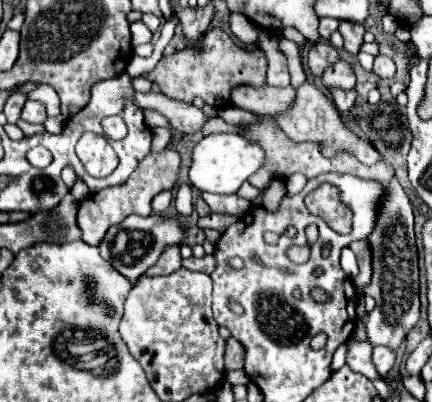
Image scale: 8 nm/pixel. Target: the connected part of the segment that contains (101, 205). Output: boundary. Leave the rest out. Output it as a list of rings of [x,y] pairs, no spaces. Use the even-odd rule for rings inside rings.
[[[164,150],[160,154],[148,154],[142,160],[142,164],[130,174],[126,184],[104,188],[98,194],[94,194],[94,198],[86,198],[80,204],[80,210],[78,210],[78,226],[82,230],[82,240],[86,244],[98,246],[100,240],[104,238],[106,230],[114,224],[120,224],[126,216],[130,216],[130,214],[140,214],[140,216],[152,214],[152,208],[150,208],[152,198],[158,192],[170,190],[170,188],[176,186],[178,172],[180,172],[180,162],[182,162],[180,154],[174,152],[174,150]]]

